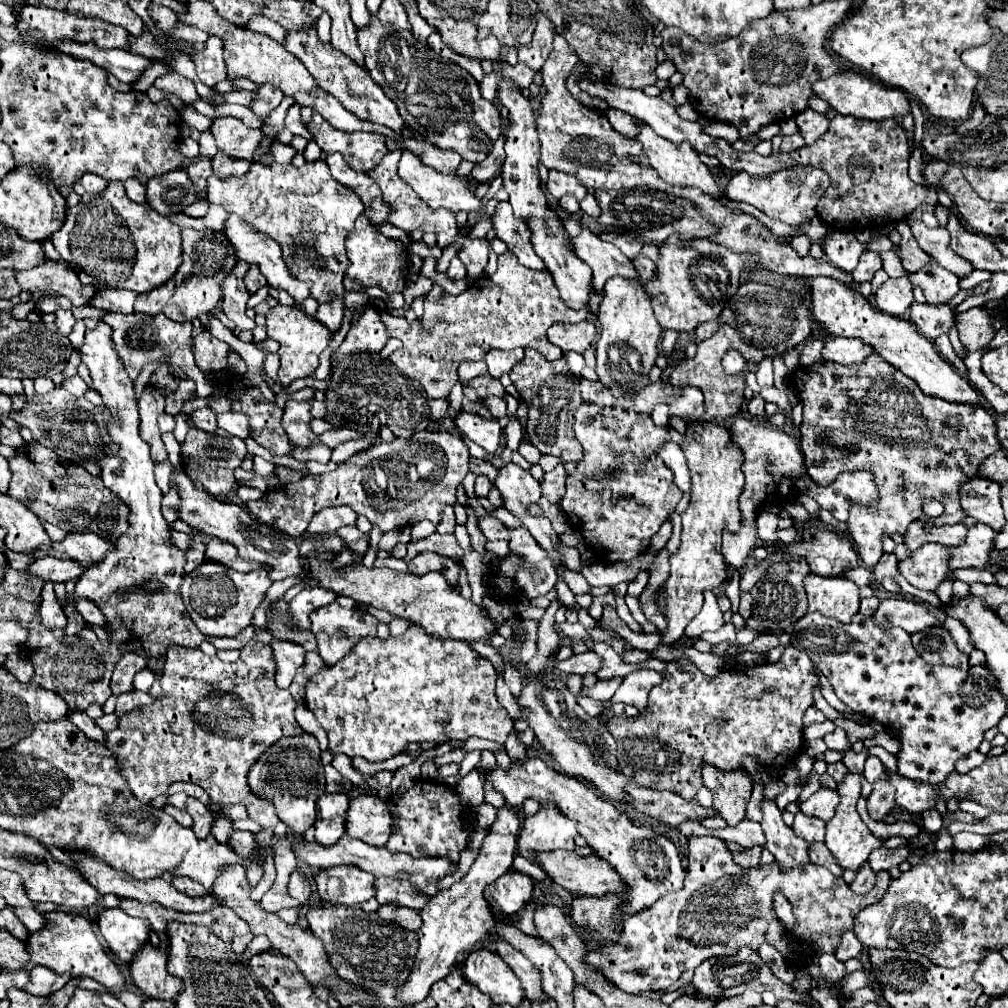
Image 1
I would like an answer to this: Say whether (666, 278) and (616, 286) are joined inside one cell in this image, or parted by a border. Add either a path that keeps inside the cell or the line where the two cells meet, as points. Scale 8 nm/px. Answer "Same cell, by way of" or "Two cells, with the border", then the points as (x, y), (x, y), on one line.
Two cells, with the border (644, 282), (645, 289), (656, 298)

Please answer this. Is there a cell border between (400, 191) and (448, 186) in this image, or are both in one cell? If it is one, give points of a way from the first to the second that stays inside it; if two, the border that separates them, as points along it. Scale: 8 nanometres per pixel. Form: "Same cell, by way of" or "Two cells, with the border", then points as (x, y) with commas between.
Two cells, with the border (403, 152), (403, 156), (398, 164), (400, 178), (403, 178), (403, 181), (406, 181), (431, 209), (443, 208), (455, 214)

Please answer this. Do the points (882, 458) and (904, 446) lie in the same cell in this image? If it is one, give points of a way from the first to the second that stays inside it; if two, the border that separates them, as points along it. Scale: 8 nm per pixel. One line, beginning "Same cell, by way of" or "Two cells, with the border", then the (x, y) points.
Same cell, by way of (894, 456)

